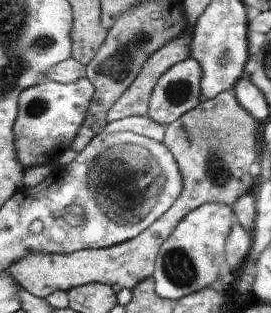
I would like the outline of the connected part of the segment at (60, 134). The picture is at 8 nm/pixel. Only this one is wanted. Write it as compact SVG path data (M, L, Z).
M86 77L75 83L63 84L47 79L42 84L24 89L19 95L19 119L16 120L16 152L20 164L29 169L54 164L72 147L84 120L95 89Z

